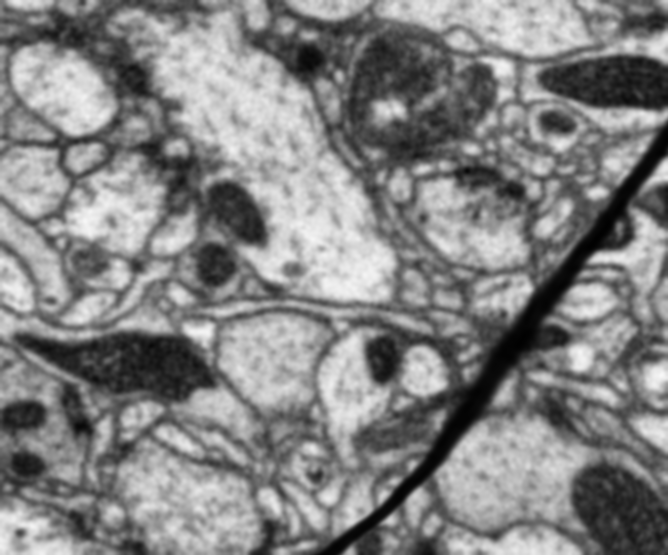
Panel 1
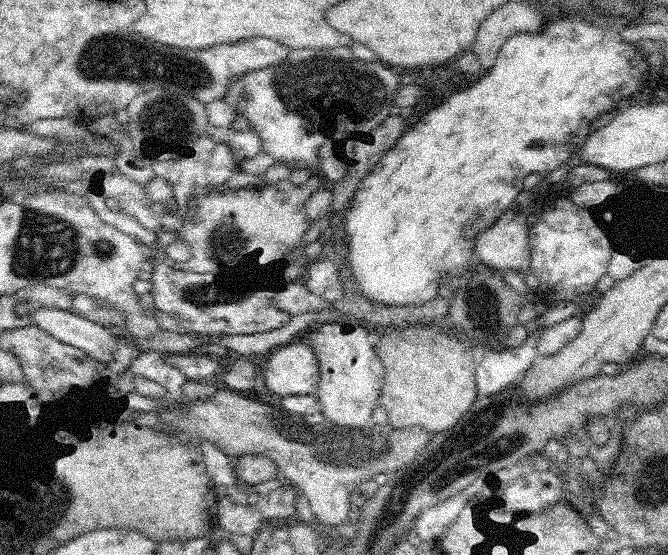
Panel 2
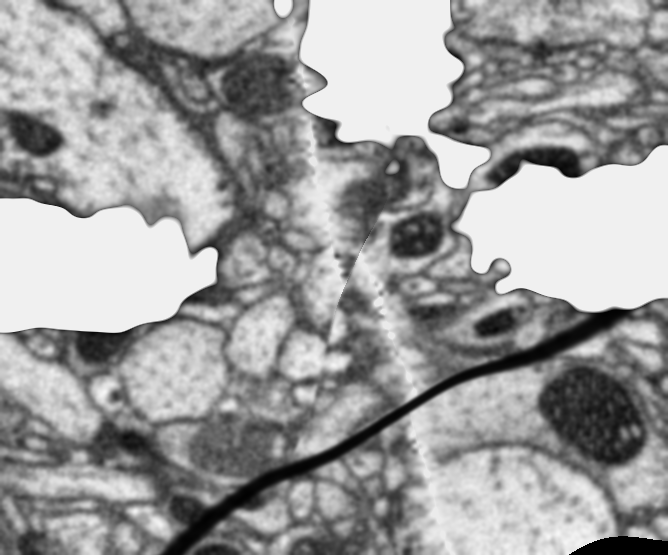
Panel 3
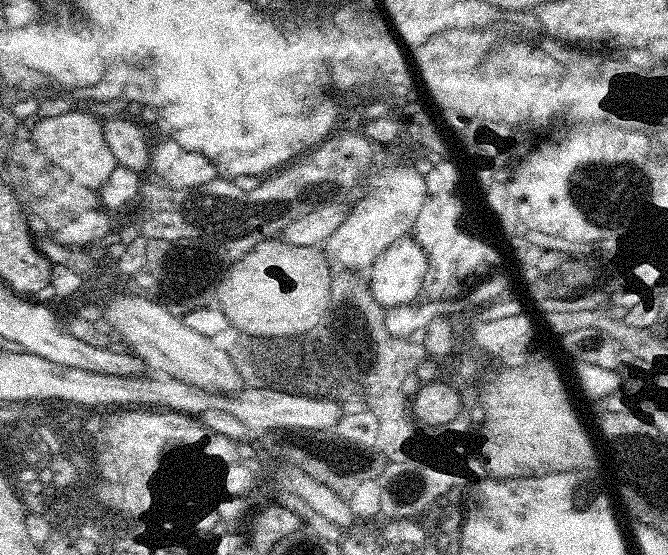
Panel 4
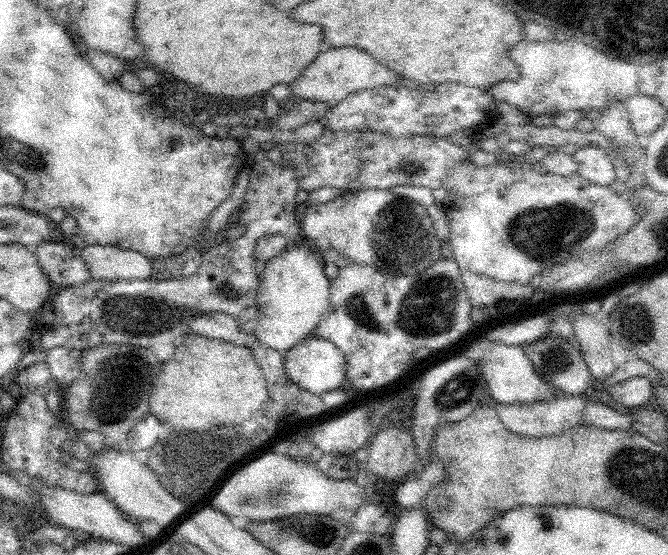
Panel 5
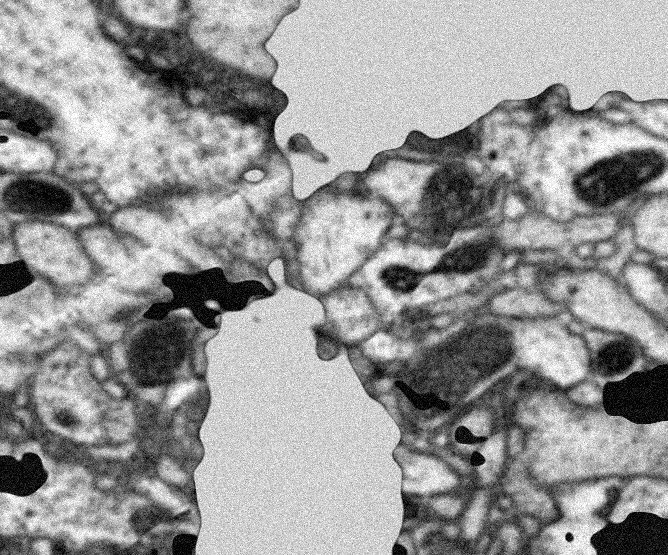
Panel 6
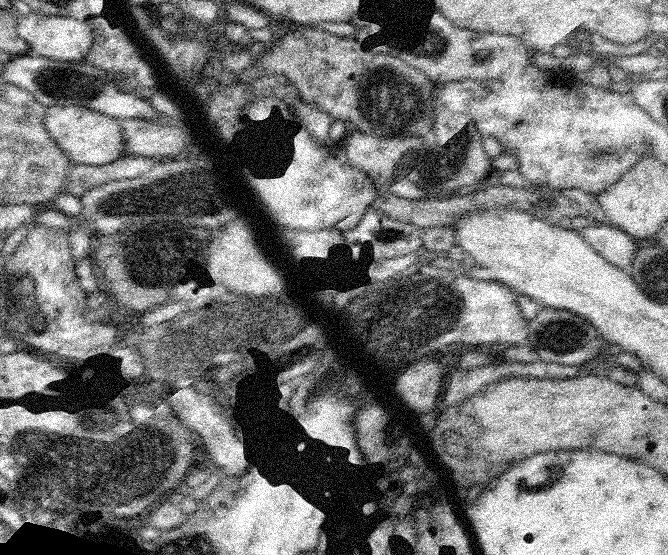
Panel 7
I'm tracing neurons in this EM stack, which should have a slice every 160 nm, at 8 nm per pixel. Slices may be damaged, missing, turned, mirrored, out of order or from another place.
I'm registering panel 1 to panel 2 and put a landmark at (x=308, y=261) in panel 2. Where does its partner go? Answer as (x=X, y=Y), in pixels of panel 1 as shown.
(x=406, y=248)

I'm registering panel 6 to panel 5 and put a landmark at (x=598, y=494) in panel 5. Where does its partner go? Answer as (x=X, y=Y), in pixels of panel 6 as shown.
(x=661, y=471)

